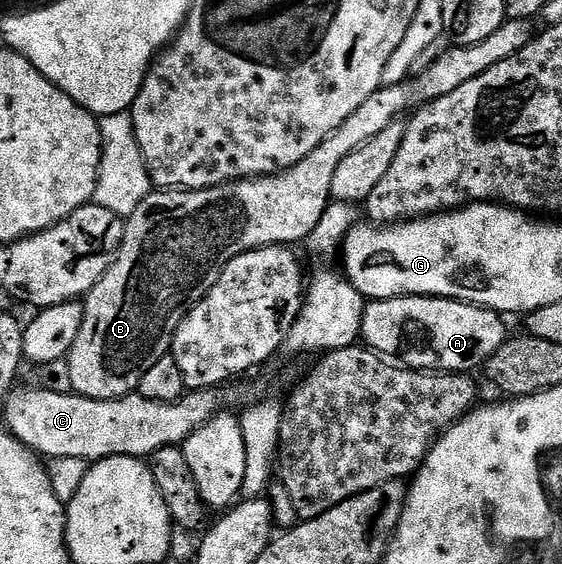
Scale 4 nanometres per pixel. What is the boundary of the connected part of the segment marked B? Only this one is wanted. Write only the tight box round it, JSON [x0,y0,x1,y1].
[65,19,533,401]

